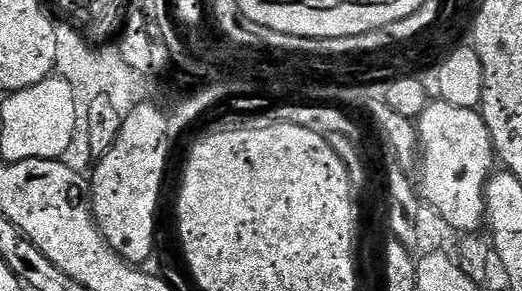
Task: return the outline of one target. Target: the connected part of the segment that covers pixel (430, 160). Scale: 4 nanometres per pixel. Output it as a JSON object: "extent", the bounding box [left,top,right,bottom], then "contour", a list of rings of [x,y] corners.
{"extent":[418,101,498,232],"contour":[[[432,101],[420,115],[418,130],[419,146],[424,147],[418,178],[419,198],[457,232],[479,232],[486,219],[484,191],[494,174],[492,166],[498,163],[486,121],[479,110],[458,109],[458,105]]]}

